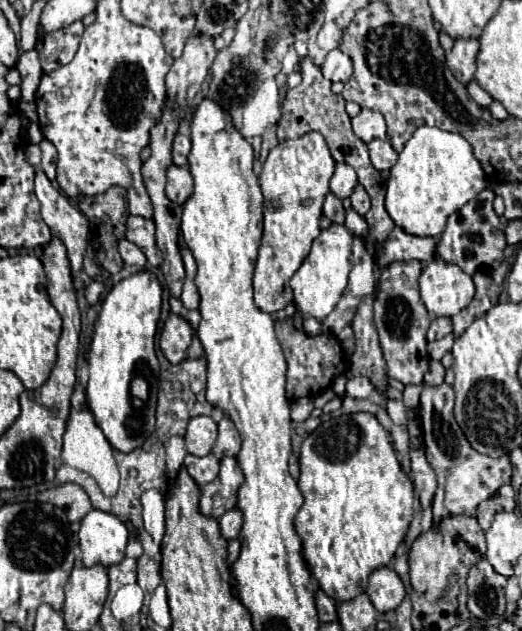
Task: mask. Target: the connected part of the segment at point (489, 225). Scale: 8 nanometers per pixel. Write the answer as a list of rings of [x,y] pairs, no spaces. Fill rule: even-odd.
[[[483,189],[475,199],[465,203],[457,213],[449,215],[445,231],[437,237],[437,255],[435,259],[459,265],[467,275],[483,271],[487,275],[497,269],[505,259],[505,223],[493,209],[493,189]]]

